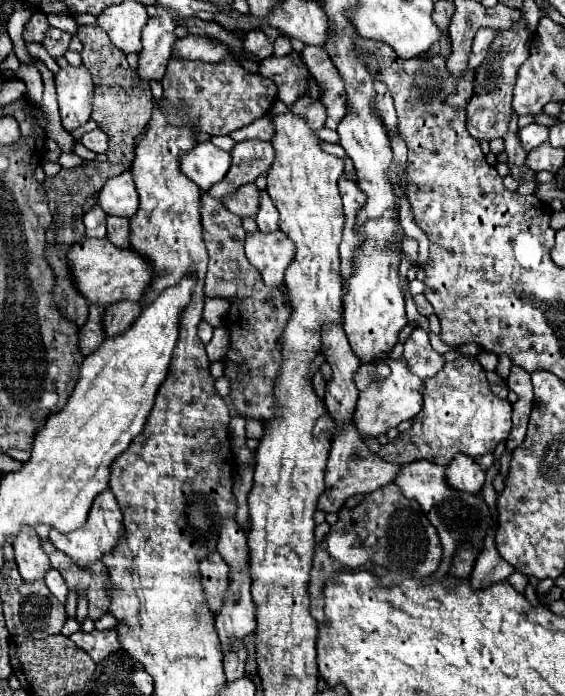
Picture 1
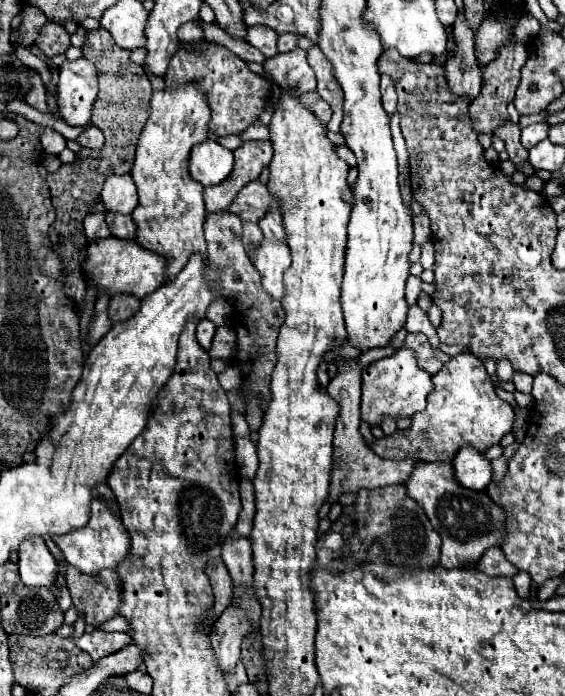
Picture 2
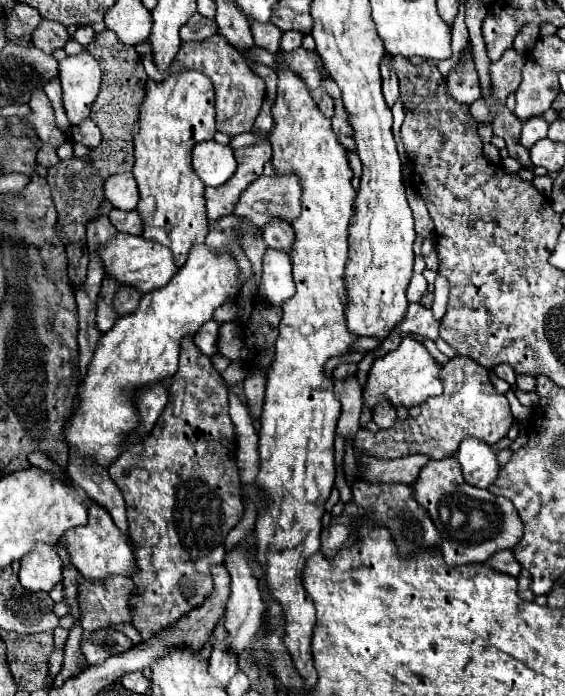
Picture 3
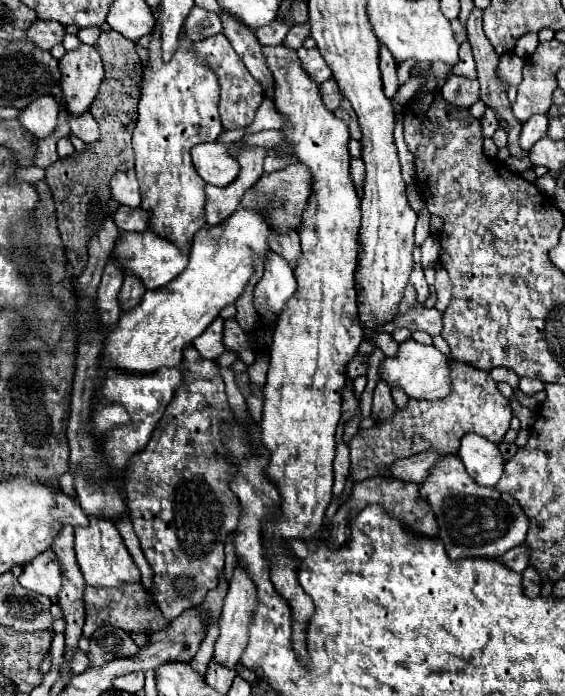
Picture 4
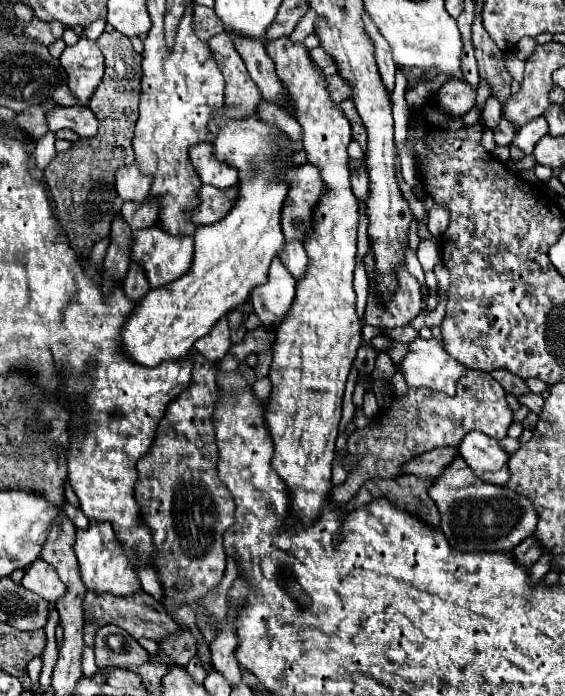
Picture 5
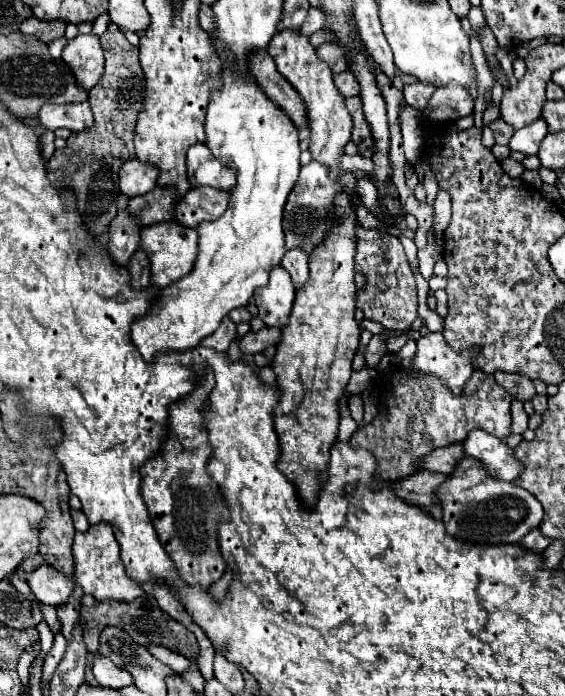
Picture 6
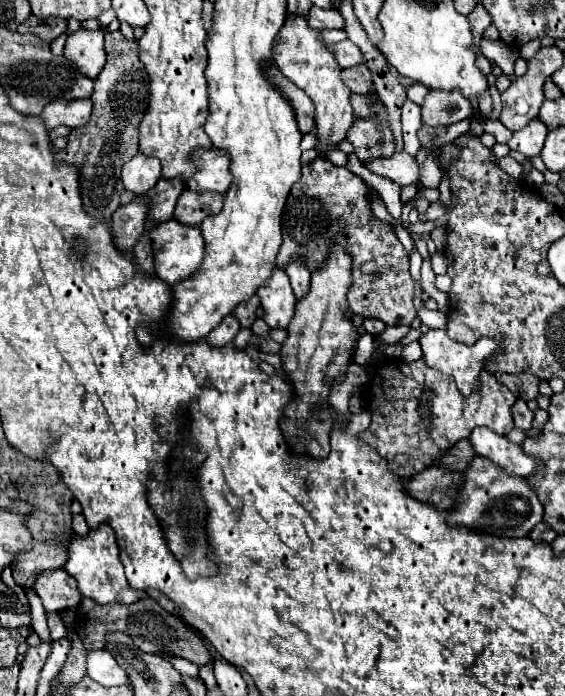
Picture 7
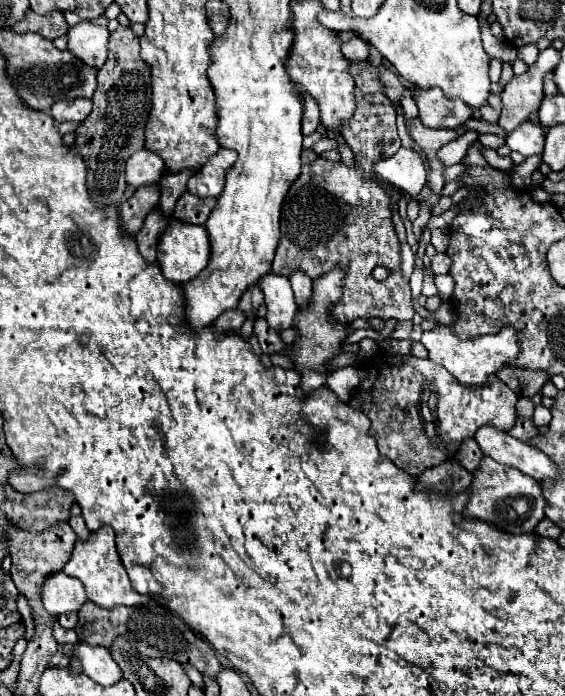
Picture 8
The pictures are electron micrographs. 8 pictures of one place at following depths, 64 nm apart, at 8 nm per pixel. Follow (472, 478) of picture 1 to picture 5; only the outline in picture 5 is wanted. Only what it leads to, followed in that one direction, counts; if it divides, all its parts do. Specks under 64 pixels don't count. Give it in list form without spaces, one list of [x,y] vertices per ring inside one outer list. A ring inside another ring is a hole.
[[[468,432],[458,452],[480,480],[498,486],[508,482],[508,454],[498,446],[498,440],[482,432]]]

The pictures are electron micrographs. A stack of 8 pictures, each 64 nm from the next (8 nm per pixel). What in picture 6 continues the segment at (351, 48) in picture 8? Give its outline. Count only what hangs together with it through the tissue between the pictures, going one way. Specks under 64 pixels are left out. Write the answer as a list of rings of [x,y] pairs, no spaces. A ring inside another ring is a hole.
[[[320,44],[316,48],[316,54],[320,54],[320,60],[324,60],[334,74],[348,70],[348,56],[344,52],[346,50],[336,44]]]

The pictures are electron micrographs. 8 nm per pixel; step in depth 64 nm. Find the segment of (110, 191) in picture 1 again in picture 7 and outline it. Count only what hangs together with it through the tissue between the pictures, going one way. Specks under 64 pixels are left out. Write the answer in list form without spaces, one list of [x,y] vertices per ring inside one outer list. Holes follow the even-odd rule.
[[[136,154],[122,168],[122,184],[132,194],[144,194],[160,180],[160,162],[156,158]]]

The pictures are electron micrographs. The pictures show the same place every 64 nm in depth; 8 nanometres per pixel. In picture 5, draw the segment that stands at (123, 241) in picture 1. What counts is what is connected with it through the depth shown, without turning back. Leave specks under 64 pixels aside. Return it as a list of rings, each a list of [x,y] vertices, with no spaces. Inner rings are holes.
[[[148,198],[148,200],[140,202],[140,204],[124,202],[124,206],[120,210],[120,218],[124,222],[128,222],[128,226],[132,230],[150,228],[152,224],[158,222],[158,202],[154,198]]]

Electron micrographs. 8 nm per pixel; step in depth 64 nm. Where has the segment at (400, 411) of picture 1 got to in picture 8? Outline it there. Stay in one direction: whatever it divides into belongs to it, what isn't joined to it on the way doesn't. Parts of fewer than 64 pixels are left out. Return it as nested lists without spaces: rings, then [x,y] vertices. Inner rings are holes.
[[[436,326],[434,330],[422,334],[422,344],[428,350],[428,358],[434,364],[446,368],[466,388],[482,386],[488,380],[488,376],[492,376],[496,370],[512,362],[514,356],[518,356],[516,330],[510,326],[502,328],[498,334],[476,336],[474,340],[460,340],[458,336],[452,336],[450,326]]]

